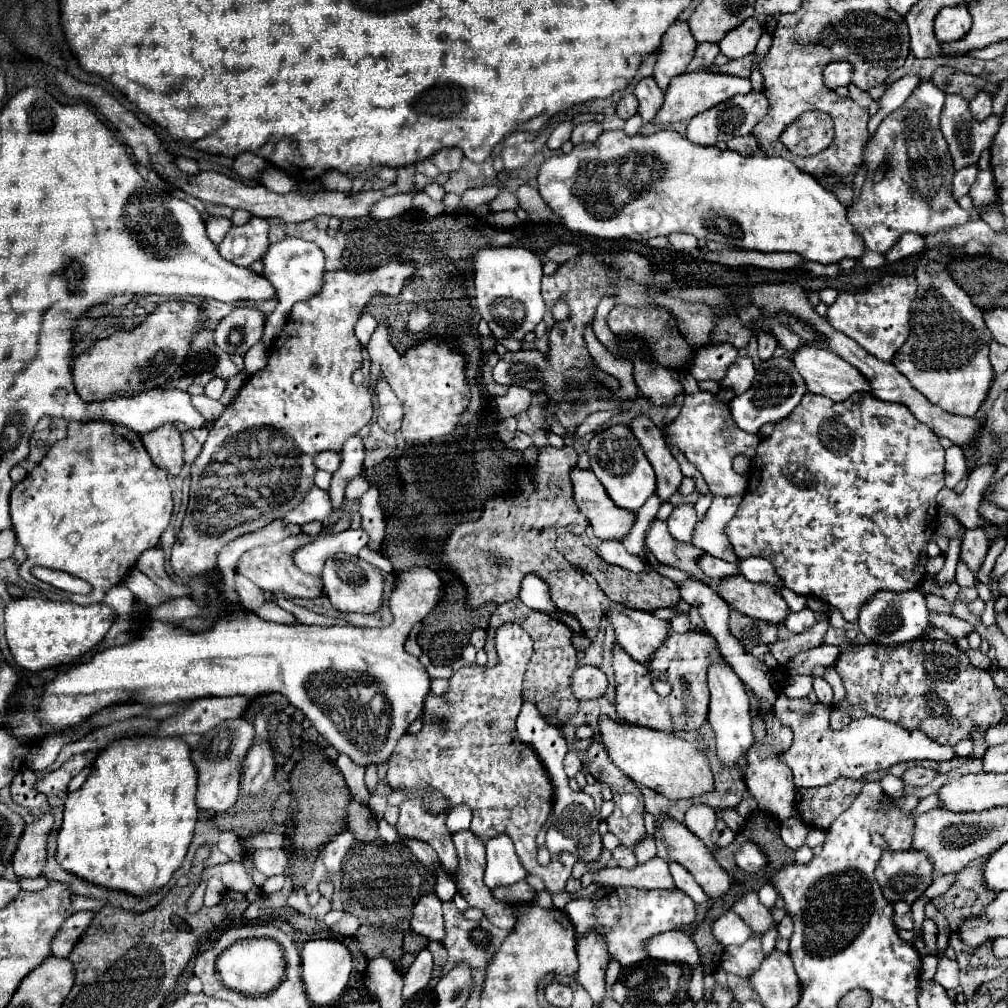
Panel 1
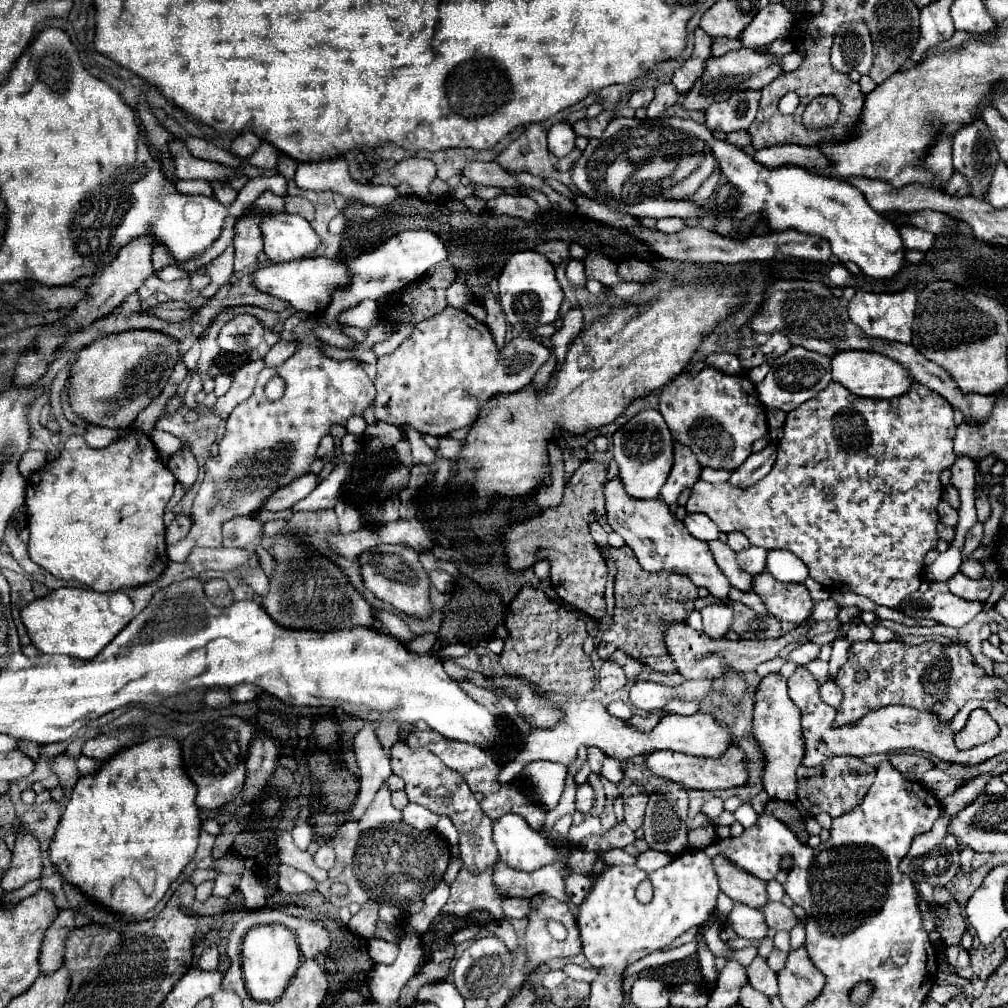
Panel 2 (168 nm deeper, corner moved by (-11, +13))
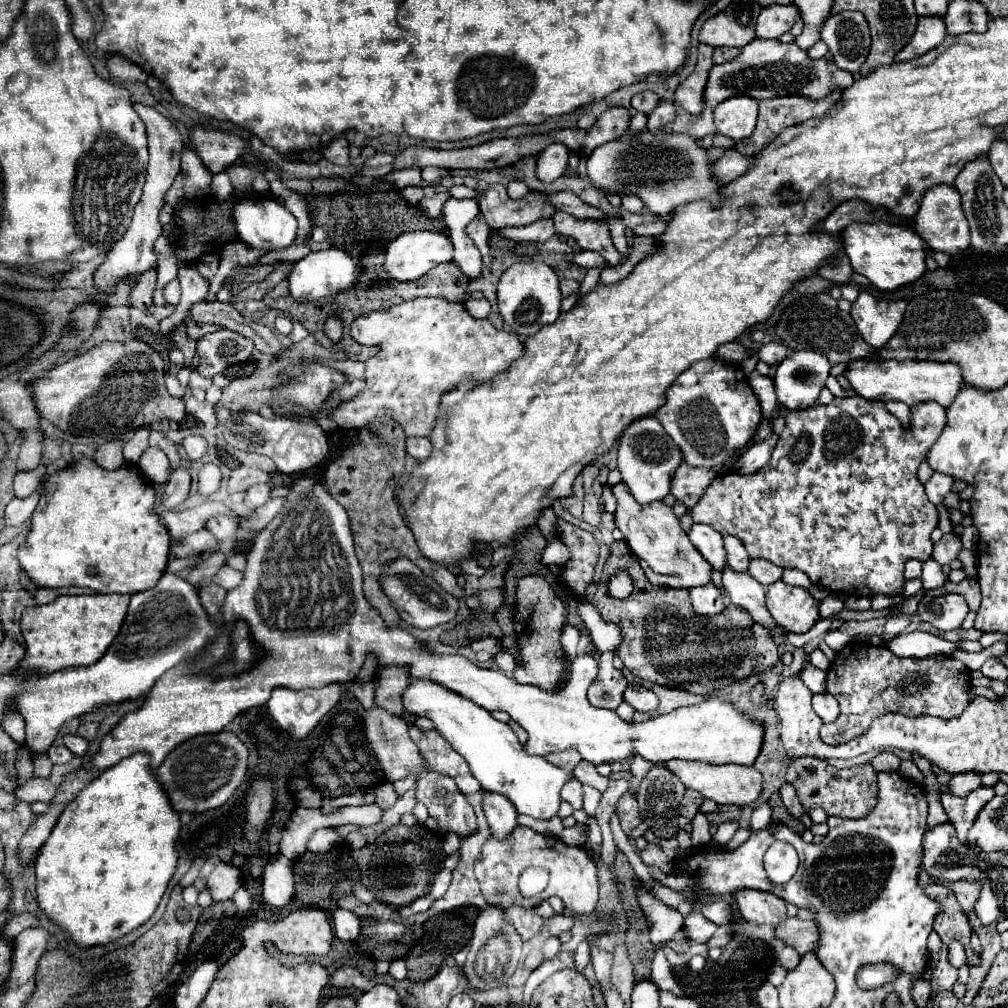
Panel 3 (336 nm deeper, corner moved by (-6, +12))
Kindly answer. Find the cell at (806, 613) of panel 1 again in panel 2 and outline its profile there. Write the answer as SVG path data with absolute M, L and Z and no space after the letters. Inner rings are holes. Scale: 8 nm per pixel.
M822 600L814 604L812 610L812 620L834 620L838 616L840 608L832 600Z

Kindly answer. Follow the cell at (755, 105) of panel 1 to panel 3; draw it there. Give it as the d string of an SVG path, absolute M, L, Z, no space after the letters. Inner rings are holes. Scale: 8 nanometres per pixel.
M747 95L729 97L725 103L719 103L715 107L717 131L731 137L733 141L751 137L757 123L757 107L759 101Z

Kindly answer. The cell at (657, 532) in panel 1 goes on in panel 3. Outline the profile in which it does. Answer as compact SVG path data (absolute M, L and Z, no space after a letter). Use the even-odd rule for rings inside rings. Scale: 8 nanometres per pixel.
M727 567L727 569L723 569L723 587L729 591L731 603L737 607L743 607L755 623L765 627L777 647L787 645L785 631L773 621L773 617L769 615L769 611L765 607L767 591L759 581L755 581L749 573L737 573Z

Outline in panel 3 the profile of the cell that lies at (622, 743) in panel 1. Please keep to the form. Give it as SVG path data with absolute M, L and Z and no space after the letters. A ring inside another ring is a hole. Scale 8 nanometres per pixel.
M667 761L665 763L685 787L695 789L705 799L715 801L717 805L751 805L763 791L763 777L755 767L741 767L741 765L705 765L697 761Z

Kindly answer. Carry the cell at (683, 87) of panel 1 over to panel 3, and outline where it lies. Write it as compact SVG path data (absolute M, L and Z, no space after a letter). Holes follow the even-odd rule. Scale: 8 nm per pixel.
M753 39L749 45L741 49L741 55L735 61L715 65L709 73L709 81L705 87L705 105L709 109L717 107L721 101L733 95L747 95L757 101L775 99L785 95L799 95L807 99L825 99L829 93L837 89L845 89L853 83L849 71L839 71L833 59L811 59L807 51L803 51L795 43L781 43L777 39Z

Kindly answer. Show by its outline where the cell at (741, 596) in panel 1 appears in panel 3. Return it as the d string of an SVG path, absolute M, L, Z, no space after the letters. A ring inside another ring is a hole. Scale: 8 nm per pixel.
M783 581L767 587L767 609L787 633L807 633L819 621L819 603L811 593Z

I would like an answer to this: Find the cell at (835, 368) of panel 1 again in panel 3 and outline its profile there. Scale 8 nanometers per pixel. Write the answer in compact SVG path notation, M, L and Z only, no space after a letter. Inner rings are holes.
M853 361L845 373L855 393L873 401L903 401L909 407L921 405L925 401L935 401L943 407L949 407L963 387L961 369L953 363L937 363L937 361Z

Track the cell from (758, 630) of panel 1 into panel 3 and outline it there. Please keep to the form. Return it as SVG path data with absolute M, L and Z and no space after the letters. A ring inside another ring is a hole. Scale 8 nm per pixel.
M625 541L611 543L609 559L615 559L613 567L627 567L635 577L631 599L617 601L609 597L603 581L587 585L585 597L603 615L603 619L607 615L607 621L617 621L621 627L625 643L619 649L619 657L635 677L671 689L685 689L695 695L709 695L729 683L743 681L761 671L771 671L777 665L779 653L773 639L767 629L751 621L745 609L729 605L721 615L705 619L693 613L689 593L685 589L651 585Z

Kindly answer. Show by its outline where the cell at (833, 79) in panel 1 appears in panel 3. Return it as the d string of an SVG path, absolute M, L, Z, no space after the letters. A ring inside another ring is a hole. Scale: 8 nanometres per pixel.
M859 11L831 15L821 29L821 39L829 45L829 55L839 69L855 73L869 55L869 25Z

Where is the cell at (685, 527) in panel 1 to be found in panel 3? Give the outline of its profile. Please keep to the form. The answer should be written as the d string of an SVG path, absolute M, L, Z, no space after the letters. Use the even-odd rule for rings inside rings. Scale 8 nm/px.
M695 523L693 529L689 531L689 539L703 555L703 559L711 565L713 571L721 571L727 567L727 555L725 555L721 533L713 531L709 525Z

